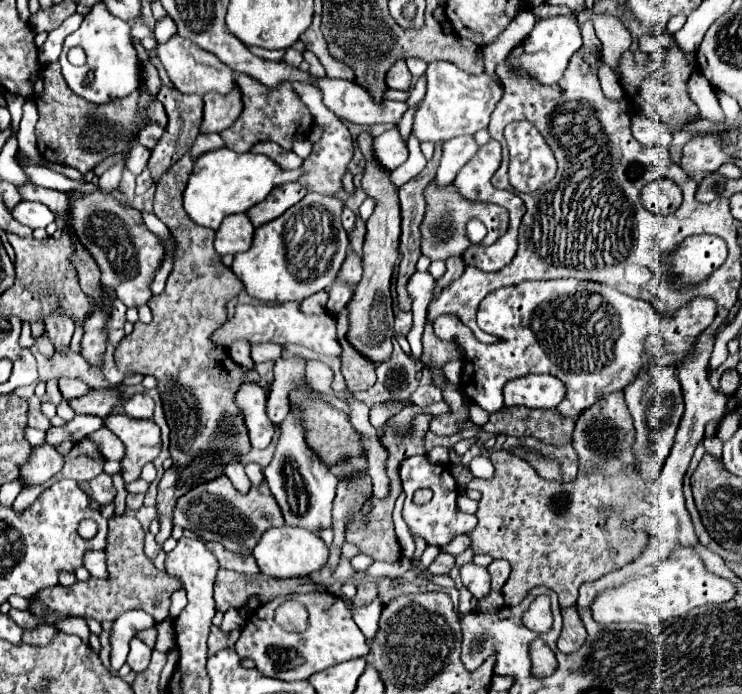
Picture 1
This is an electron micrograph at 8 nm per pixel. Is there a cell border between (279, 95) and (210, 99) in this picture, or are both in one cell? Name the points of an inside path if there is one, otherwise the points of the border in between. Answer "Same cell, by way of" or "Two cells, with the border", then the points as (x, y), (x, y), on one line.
Two cells, with the border (220, 133), (226, 130), (226, 128), (232, 126), (232, 124), (236, 122), (236, 120), (240, 117), (242, 113), (242, 93), (240, 87), (237, 87)

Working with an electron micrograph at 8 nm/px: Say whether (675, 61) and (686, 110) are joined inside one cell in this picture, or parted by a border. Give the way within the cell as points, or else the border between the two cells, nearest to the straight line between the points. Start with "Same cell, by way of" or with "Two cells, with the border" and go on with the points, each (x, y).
Same cell, by way of (676, 87)

